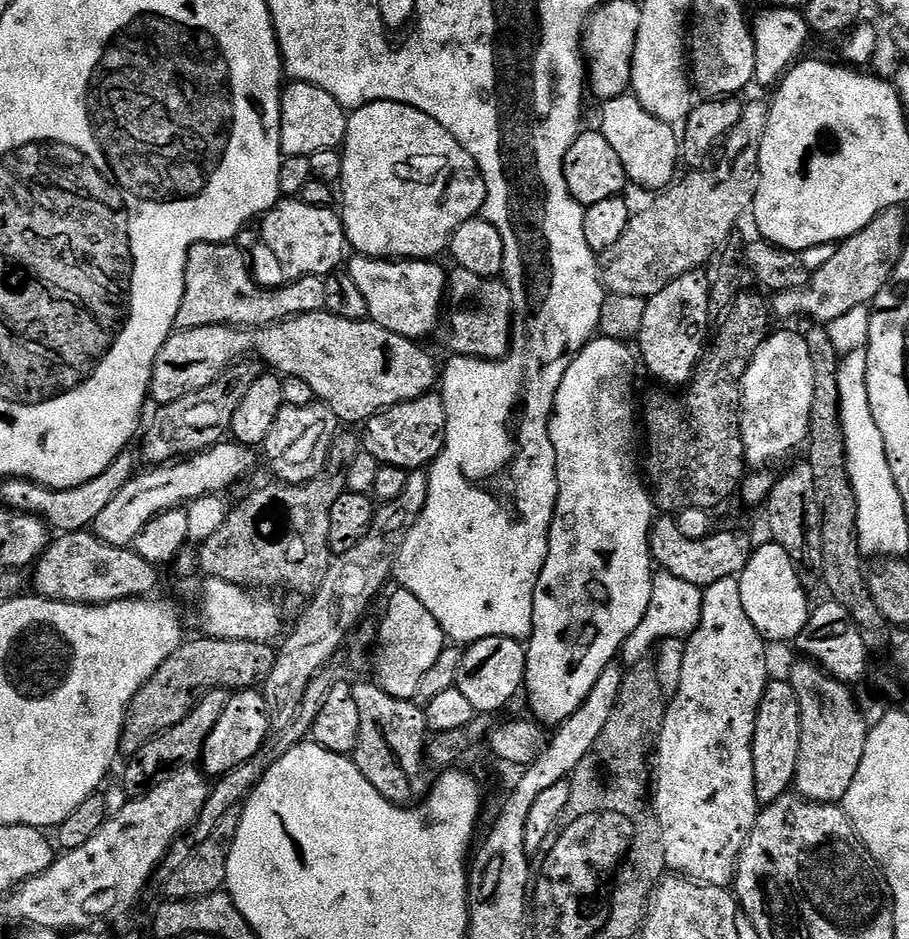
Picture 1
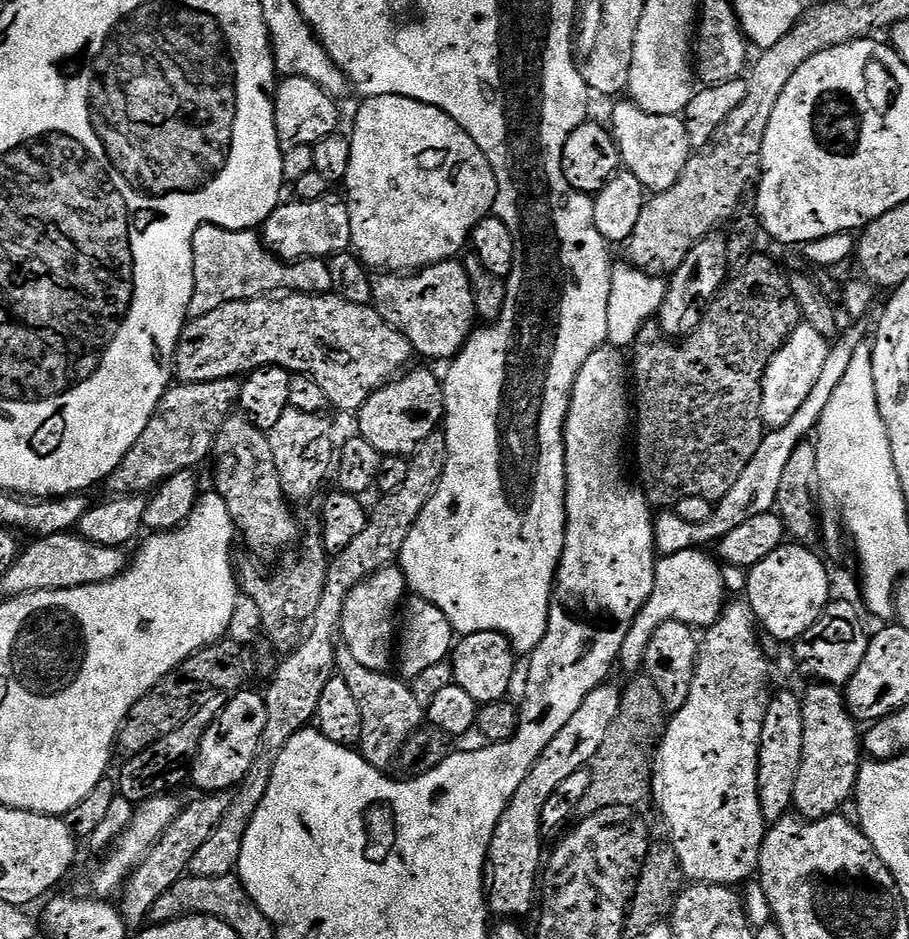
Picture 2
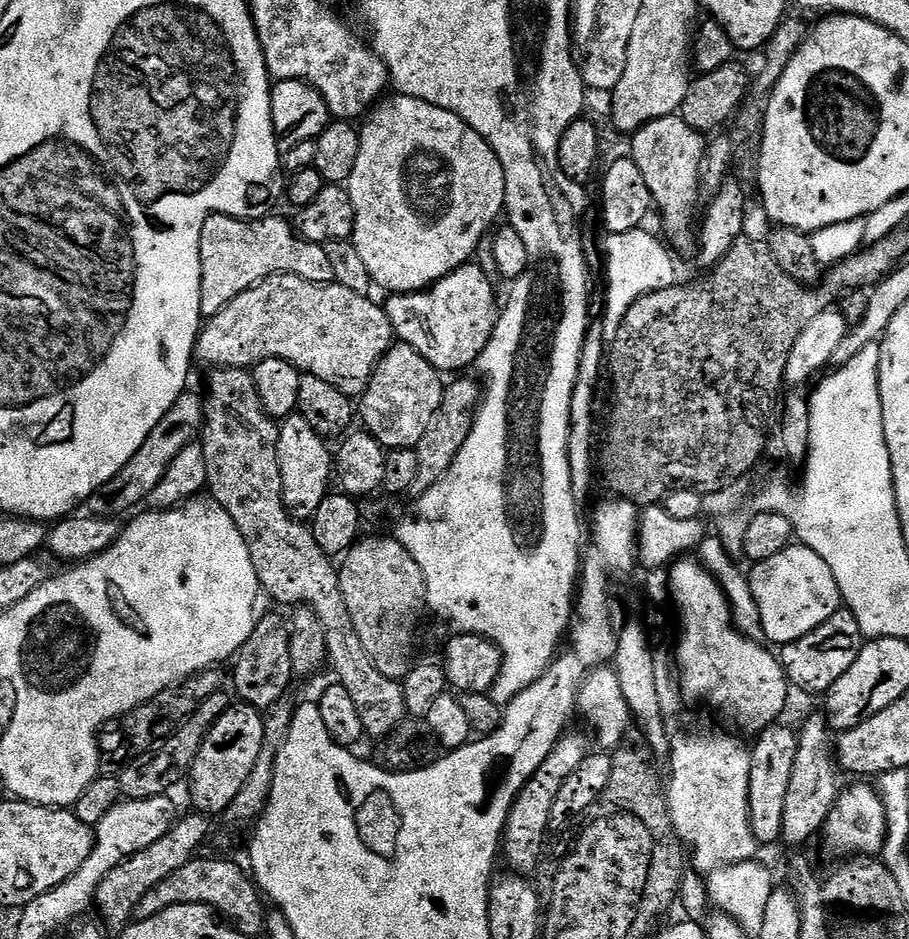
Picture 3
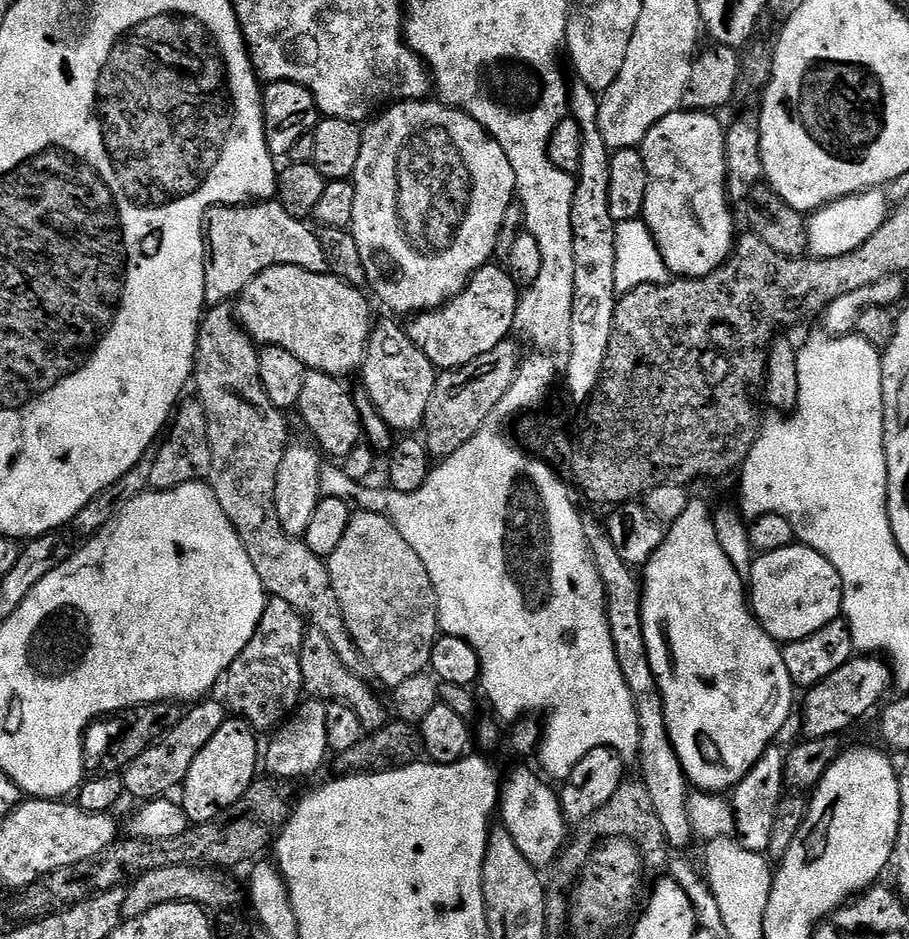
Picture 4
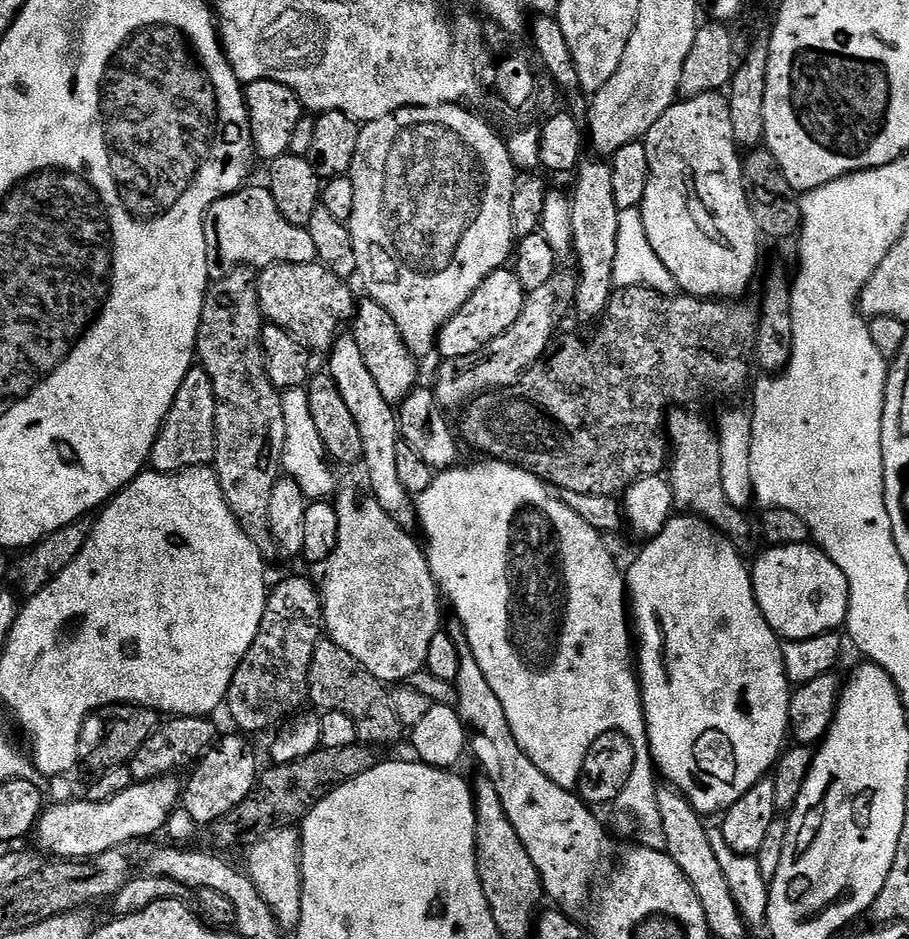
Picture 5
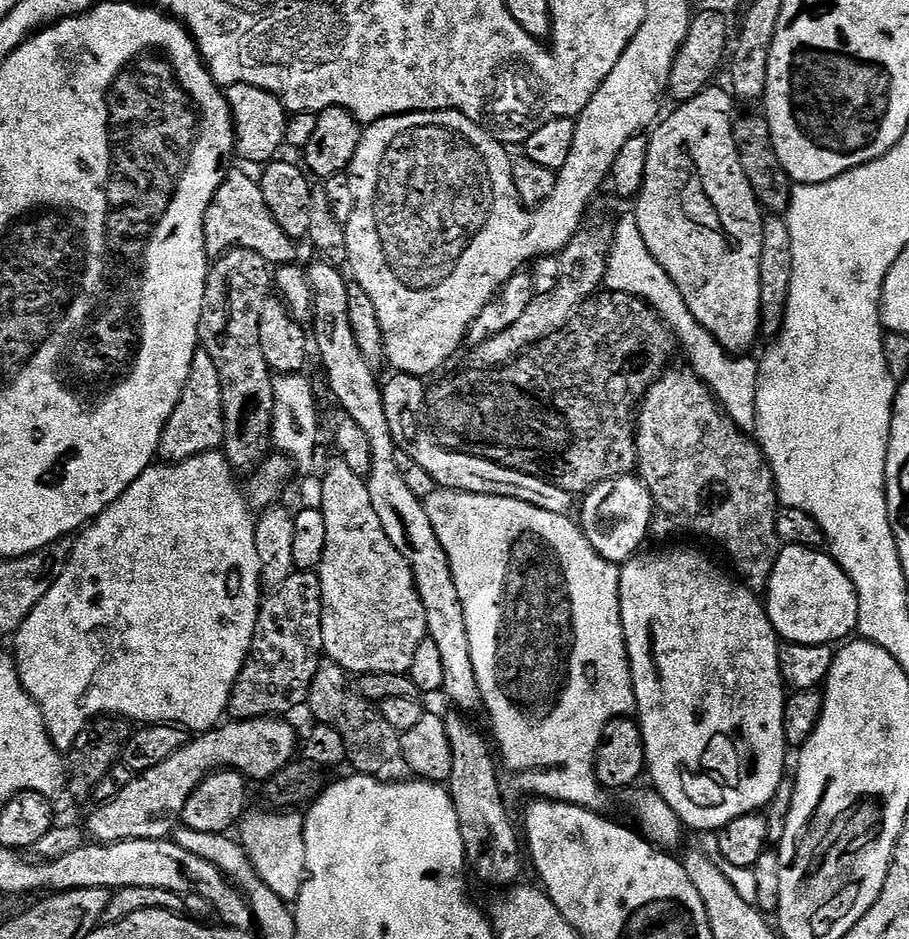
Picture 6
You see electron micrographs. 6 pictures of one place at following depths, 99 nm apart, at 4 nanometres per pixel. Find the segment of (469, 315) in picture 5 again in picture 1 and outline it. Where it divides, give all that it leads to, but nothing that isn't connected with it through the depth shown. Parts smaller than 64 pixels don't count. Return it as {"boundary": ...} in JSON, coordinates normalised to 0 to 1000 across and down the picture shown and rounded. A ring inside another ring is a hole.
{"boundary":[[[392,271],[384,276],[381,288],[399,312],[410,344],[449,361],[465,362],[479,351],[493,311],[492,286],[482,280],[473,275],[436,276]]]}

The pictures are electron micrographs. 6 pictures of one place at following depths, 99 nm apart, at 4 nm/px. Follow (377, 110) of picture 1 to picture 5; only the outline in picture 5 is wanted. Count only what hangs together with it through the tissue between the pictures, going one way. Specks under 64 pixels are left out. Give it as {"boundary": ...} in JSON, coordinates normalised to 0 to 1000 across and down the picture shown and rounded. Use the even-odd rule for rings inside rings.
{"boundary":[[[483,111],[476,115],[443,115],[433,121],[404,129],[396,138],[396,150],[385,186],[389,198],[389,228],[385,228],[381,236],[381,246],[387,250],[389,258],[389,275],[394,275],[392,289],[395,297],[402,298],[400,307],[405,310],[402,312],[408,318],[415,319],[427,331],[429,339],[433,339],[446,372],[454,379],[465,381],[471,374],[475,375],[481,370],[484,351],[513,326],[514,319],[530,305],[530,300],[560,280],[570,256],[568,244],[563,242],[563,212],[570,180],[563,174],[556,146],[531,124],[506,111]]]}

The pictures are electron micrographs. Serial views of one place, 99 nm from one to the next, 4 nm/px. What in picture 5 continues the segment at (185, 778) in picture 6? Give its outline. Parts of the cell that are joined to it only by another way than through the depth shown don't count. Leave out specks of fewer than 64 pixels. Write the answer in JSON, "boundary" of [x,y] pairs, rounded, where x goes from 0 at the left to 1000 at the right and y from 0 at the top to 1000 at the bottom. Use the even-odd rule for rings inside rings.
{"boundary":[[[187,825],[147,833],[134,841],[134,846],[121,850],[121,854],[99,854],[96,850],[88,850],[80,856],[50,859],[37,890],[44,894],[43,902],[54,913],[67,916],[96,916],[144,895],[167,892],[171,886],[179,887],[184,883],[185,872],[199,855],[200,835],[194,830],[193,825]]]}

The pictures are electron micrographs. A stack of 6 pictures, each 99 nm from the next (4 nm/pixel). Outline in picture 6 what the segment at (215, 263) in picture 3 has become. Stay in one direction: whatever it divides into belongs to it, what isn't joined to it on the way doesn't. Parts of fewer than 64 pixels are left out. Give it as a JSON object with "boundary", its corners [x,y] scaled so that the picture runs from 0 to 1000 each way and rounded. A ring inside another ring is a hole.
{"boundary":[[[252,182],[235,207],[224,233],[224,257],[230,274],[241,275],[254,264],[274,264],[294,275],[296,281],[320,281],[327,276],[327,257],[317,251],[295,217],[287,193],[268,183]]]}

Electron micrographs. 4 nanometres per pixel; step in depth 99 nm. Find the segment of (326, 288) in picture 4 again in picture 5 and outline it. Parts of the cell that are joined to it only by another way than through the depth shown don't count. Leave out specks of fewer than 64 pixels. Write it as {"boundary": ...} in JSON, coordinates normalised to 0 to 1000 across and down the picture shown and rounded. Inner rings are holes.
{"boundary":[[[298,281],[285,291],[282,304],[287,333],[297,345],[314,349],[318,356],[338,366],[340,372],[364,372],[375,357],[378,344],[388,340],[394,327],[387,321],[384,304],[373,298],[363,286],[345,281]]]}

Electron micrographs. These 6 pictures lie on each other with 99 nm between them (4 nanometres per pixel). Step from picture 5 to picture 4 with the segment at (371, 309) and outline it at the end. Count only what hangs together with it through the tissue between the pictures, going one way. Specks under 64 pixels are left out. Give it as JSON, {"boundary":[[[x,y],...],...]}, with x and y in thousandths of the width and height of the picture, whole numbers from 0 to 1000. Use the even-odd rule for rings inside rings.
{"boundary":[[[422,341],[419,345],[417,342],[410,348],[400,378],[399,396],[399,416],[409,425],[420,446],[431,455],[432,461],[457,461],[471,440],[482,393],[468,376],[462,375],[443,348],[439,349],[431,341]]]}

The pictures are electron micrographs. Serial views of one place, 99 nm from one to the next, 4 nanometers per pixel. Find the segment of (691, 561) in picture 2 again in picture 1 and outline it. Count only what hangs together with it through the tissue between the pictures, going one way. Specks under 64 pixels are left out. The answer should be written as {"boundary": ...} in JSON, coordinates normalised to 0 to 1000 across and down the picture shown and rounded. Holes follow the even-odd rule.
{"boundary":[[[734,607],[725,608],[718,617],[716,643],[712,647],[707,661],[694,673],[683,690],[683,704],[694,709],[710,702],[714,694],[729,681],[756,678],[761,675],[771,662],[771,645],[773,643],[773,627],[759,622]]]}

